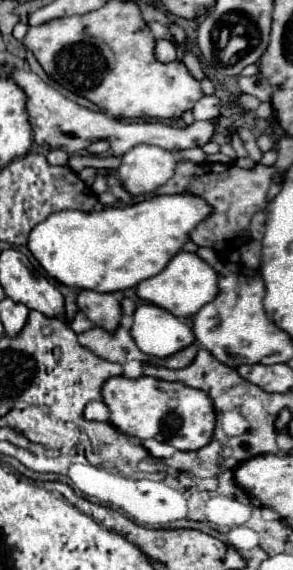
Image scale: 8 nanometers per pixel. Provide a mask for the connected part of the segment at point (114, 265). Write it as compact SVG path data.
M161 195L129 207L105 207L89 213L57 211L31 229L27 247L55 281L67 287L115 293L161 273L189 239L191 229L209 213L211 207L193 195Z

